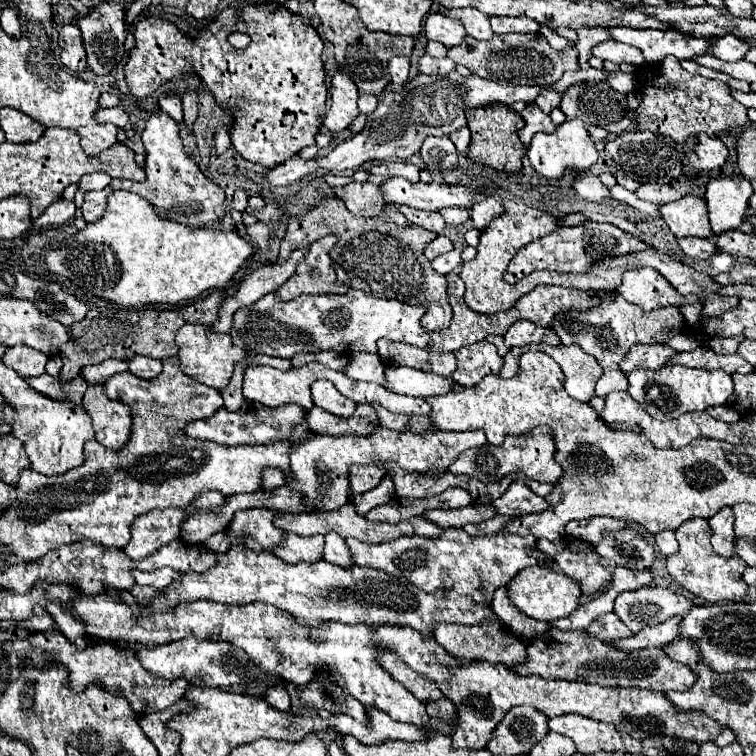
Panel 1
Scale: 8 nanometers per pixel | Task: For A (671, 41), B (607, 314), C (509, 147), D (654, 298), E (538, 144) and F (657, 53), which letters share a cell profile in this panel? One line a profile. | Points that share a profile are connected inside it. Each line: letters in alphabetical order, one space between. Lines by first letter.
A F
B
C
D
E

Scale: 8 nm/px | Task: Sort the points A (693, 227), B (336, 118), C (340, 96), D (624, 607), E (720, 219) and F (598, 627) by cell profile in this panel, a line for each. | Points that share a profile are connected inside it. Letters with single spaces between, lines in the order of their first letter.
A
B C
D
E
F

